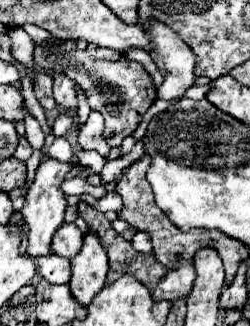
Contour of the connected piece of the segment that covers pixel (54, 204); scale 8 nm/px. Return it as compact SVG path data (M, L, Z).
M45 157L45 161L41 161L37 173L35 173L35 181L27 191L27 205L23 205L21 215L23 221L29 227L27 233L27 255L29 257L41 257L41 255L51 255L51 239L55 235L55 231L63 225L63 213L65 213L65 195L61 191L61 183L65 179L65 173L71 169L73 163L61 163L57 159Z

